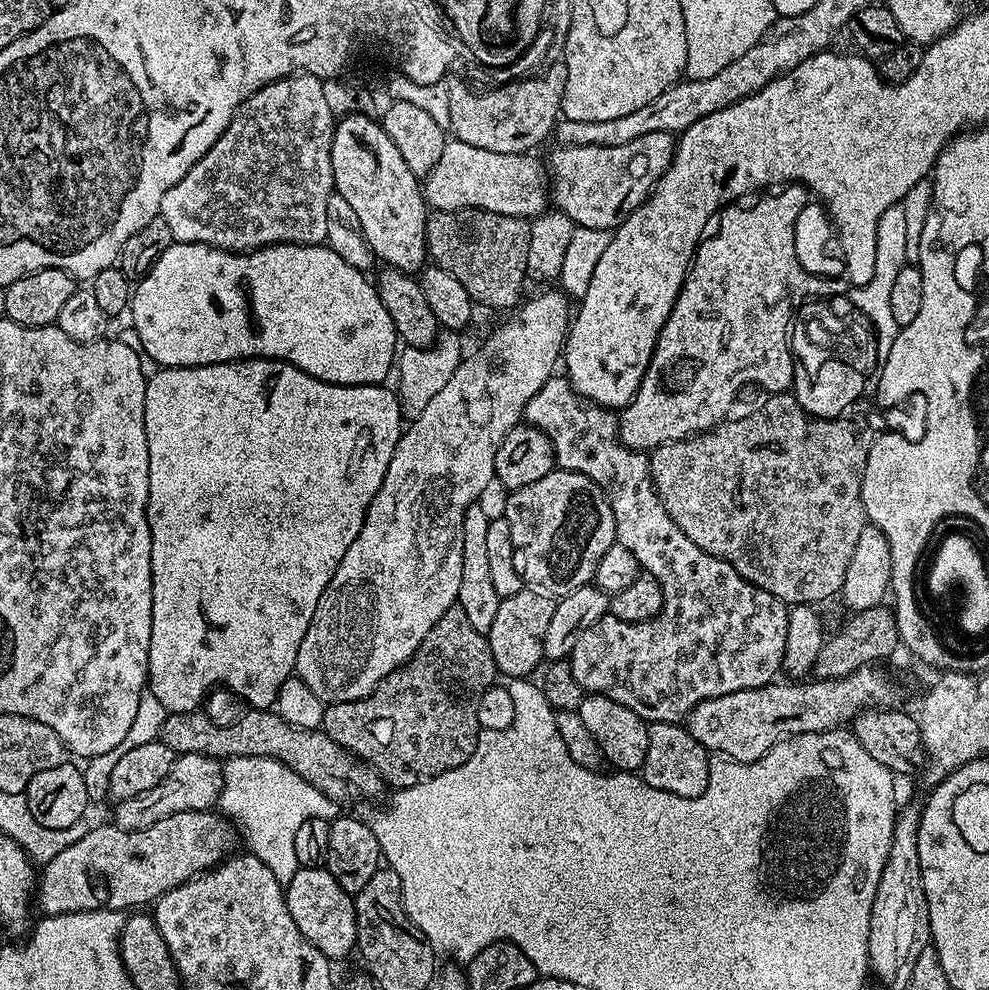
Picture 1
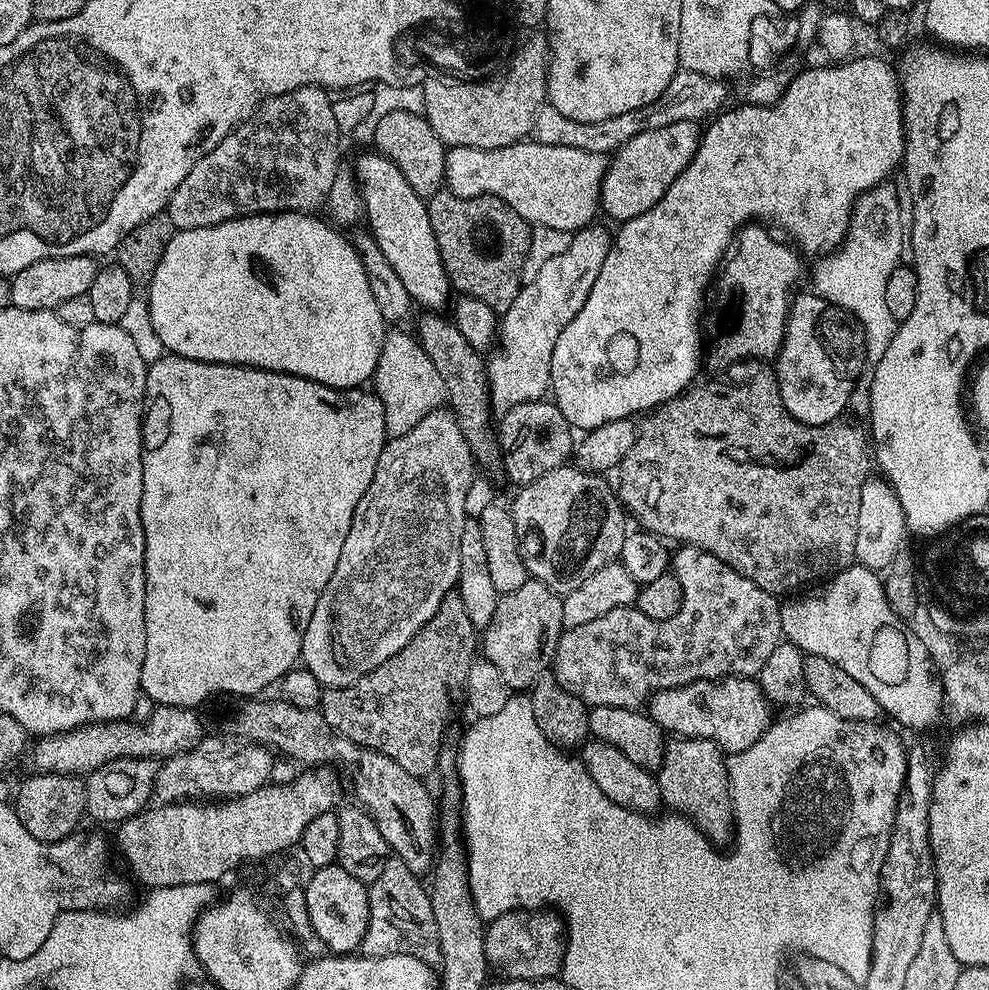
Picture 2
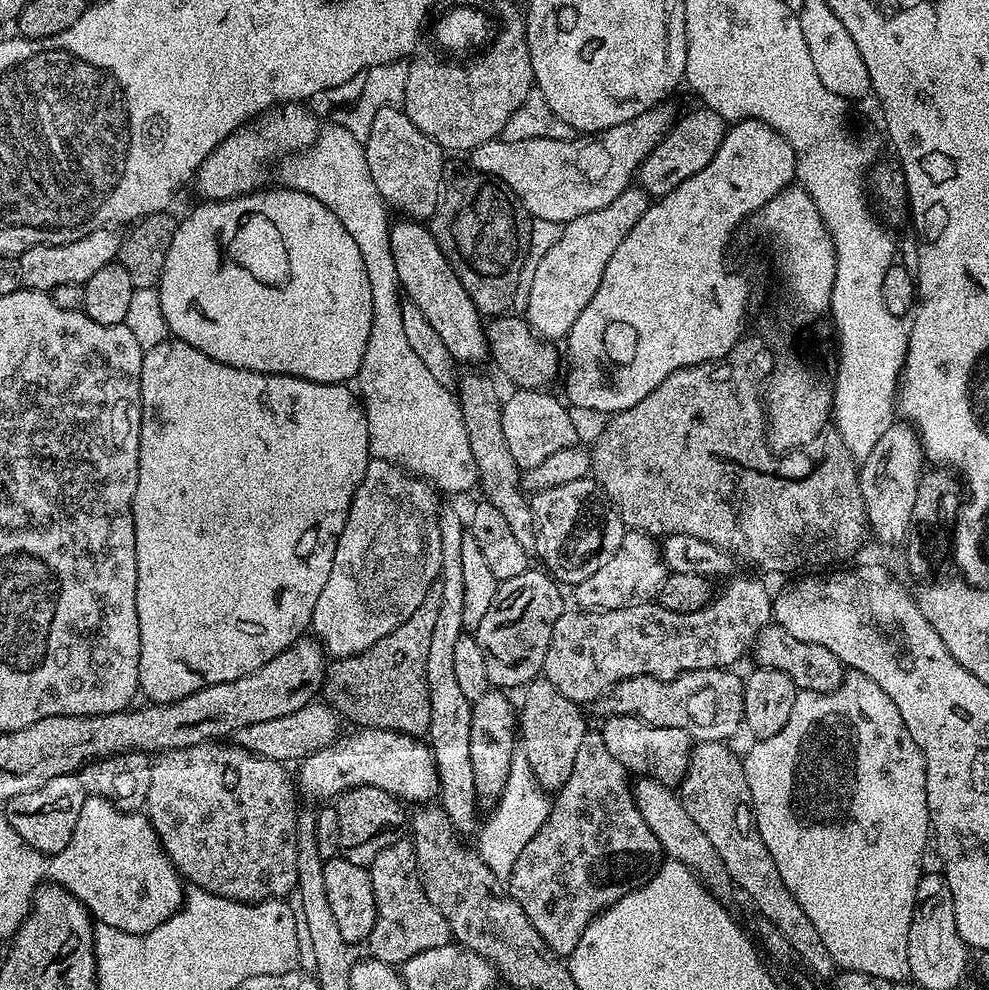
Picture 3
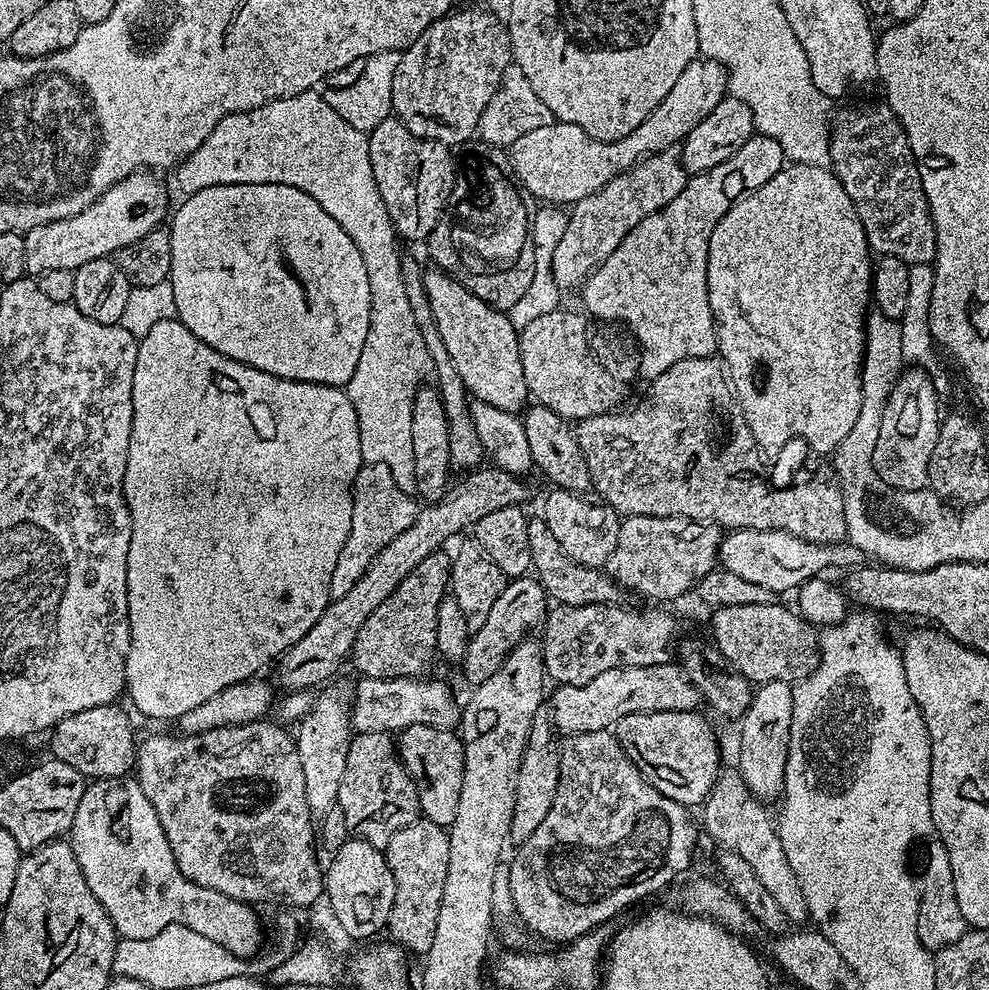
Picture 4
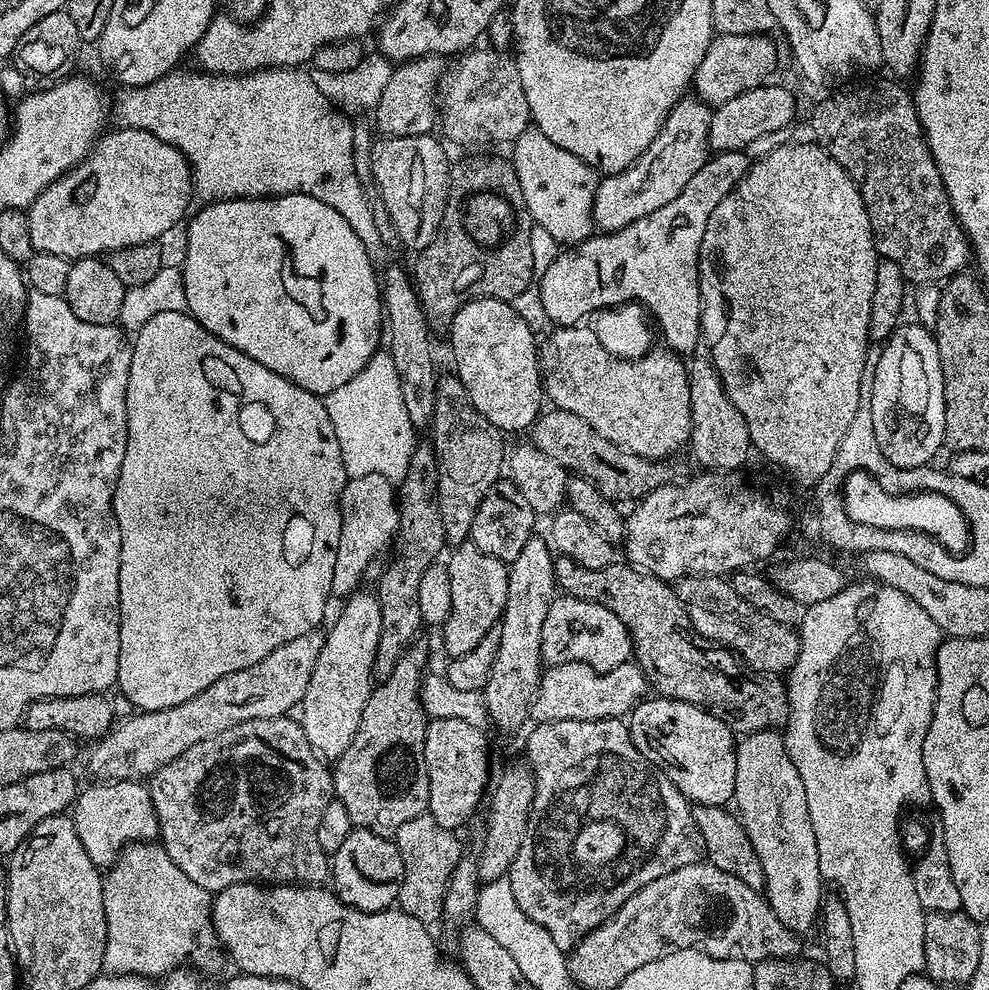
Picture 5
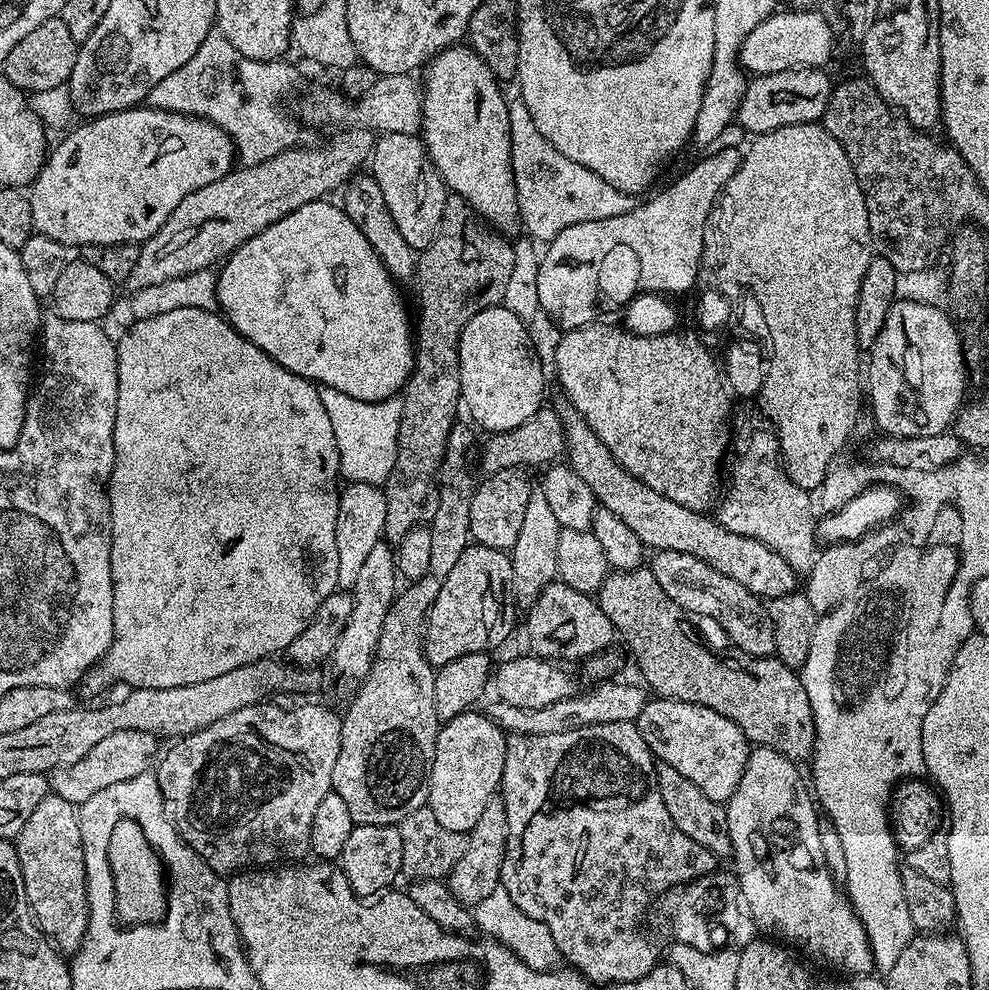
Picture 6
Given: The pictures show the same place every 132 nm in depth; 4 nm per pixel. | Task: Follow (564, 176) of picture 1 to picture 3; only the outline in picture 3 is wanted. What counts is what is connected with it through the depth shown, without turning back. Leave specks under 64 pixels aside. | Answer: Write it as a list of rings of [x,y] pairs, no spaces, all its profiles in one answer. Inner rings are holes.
[[[697,106],[693,112],[677,119],[672,129],[654,146],[654,150],[640,164],[638,173],[639,187],[648,193],[649,197],[659,198],[670,194],[690,174],[698,174],[718,154],[718,146],[722,146],[722,138],[726,131],[726,122],[714,110]]]

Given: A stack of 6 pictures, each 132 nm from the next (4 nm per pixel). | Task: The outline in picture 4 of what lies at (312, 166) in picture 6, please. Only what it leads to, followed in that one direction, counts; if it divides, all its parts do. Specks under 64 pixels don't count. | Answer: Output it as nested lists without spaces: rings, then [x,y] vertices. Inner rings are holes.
[[[472,8],[469,12],[453,11],[438,18],[409,48],[401,51],[401,62],[394,73],[391,111],[418,138],[442,142],[449,146],[463,146],[477,135],[482,110],[494,98],[504,72],[513,63],[512,43],[508,25],[492,12]]]

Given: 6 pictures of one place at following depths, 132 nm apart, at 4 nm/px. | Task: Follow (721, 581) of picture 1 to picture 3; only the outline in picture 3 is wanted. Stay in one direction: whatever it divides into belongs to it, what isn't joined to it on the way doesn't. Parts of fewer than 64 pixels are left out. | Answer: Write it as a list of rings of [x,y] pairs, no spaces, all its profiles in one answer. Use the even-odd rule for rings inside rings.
[[[760,580],[727,581],[724,589],[713,595],[711,602],[702,610],[671,612],[658,602],[635,604],[622,610],[586,612],[566,610],[554,622],[554,634],[550,634],[550,650],[546,650],[543,679],[548,680],[566,698],[581,706],[591,705],[617,684],[619,680],[635,676],[653,676],[659,680],[672,680],[684,672],[707,668],[731,669],[755,644],[758,634],[767,624],[773,623],[773,593]]]

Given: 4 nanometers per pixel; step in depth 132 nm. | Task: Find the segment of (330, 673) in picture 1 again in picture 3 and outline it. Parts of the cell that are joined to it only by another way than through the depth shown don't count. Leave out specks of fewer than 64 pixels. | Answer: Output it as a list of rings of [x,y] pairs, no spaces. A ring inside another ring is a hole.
[[[630,186],[610,206],[582,214],[568,221],[561,232],[561,238],[546,250],[534,270],[534,283],[531,285],[526,319],[535,335],[549,341],[563,341],[574,326],[578,314],[586,310],[590,298],[606,274],[606,262],[614,258],[614,250],[622,246],[622,238],[634,230],[634,222],[646,214],[650,197],[643,188]],[[369,459],[366,474],[352,499],[346,526],[334,550],[330,578],[318,594],[310,632],[324,646],[329,657],[359,656],[378,638],[386,638],[390,630],[398,630],[418,606],[428,597],[442,566],[441,505],[436,505],[437,489],[429,481],[405,472],[397,464]]]

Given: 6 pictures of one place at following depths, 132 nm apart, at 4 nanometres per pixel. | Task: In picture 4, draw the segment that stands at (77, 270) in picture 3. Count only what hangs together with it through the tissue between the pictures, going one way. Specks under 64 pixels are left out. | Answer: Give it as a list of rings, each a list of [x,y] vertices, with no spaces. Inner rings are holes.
[[[141,170],[132,172],[126,178],[122,178],[114,186],[110,186],[110,190],[106,190],[99,196],[94,203],[86,206],[86,210],[82,210],[82,214],[74,214],[70,218],[62,218],[54,222],[46,222],[42,226],[34,226],[29,232],[23,233],[24,241],[26,242],[26,273],[29,277],[38,278],[42,274],[46,274],[46,270],[74,270],[78,266],[82,266],[86,262],[94,262],[103,256],[111,257],[122,246],[130,246],[130,242],[138,242],[138,238],[142,238],[146,234],[150,234],[150,230],[161,227],[165,223],[166,217],[170,212],[170,204],[168,208],[168,192],[164,189],[164,184],[159,180],[157,173],[152,170]]]

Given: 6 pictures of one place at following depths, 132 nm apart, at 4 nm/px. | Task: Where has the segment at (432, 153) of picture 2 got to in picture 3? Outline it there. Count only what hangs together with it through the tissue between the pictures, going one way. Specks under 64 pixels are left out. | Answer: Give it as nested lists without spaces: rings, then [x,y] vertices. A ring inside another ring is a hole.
[[[399,107],[378,110],[369,136],[363,141],[366,166],[370,166],[370,178],[378,186],[389,209],[400,211],[401,217],[421,222],[431,221],[440,205],[444,186],[446,153],[434,143]]]

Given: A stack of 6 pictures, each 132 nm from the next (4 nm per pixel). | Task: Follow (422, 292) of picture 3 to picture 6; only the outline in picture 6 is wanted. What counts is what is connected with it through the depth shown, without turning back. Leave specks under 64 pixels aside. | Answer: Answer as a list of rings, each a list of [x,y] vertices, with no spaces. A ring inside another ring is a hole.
[[[493,306],[474,314],[460,335],[460,395],[463,407],[468,407],[472,415],[471,423],[477,429],[485,428],[485,433],[509,432],[514,426],[522,426],[545,403],[544,368],[540,365],[540,356],[532,349],[532,340],[528,337],[529,325],[503,306]]]

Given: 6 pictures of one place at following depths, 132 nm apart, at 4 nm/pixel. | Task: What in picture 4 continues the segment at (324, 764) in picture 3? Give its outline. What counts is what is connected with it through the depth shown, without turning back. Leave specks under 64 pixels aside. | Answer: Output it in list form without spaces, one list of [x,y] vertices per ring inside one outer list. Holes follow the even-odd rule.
[[[414,726],[404,729],[398,736],[400,763],[416,783],[418,802],[423,819],[450,826],[458,814],[458,794],[462,794],[464,769],[464,741],[455,731],[434,726]]]

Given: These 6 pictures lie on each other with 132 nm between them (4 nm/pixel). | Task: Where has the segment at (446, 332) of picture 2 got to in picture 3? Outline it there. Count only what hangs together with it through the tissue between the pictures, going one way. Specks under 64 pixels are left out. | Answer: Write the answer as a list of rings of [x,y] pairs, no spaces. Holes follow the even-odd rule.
[[[468,370],[465,371],[468,372],[465,376],[463,373],[459,377],[458,399],[462,410],[462,422],[466,422],[466,434],[470,437],[470,451],[474,453],[474,462],[478,466],[478,488],[479,491],[484,491],[483,499],[492,504],[494,510],[502,513],[502,518],[506,518],[506,523],[510,525],[510,530],[514,530],[522,550],[532,554],[538,548],[538,529],[529,497],[520,487],[522,470],[518,462],[514,462],[514,454],[510,454],[510,446],[506,446],[506,434],[502,434],[502,395],[500,396],[495,382],[490,377],[476,371],[480,370]]]

